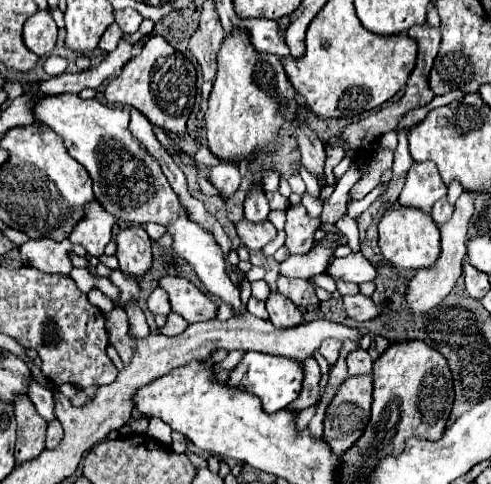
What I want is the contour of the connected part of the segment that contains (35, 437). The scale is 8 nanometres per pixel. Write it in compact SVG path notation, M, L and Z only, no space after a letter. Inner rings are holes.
M16 394L14 396L16 420L18 420L18 440L16 440L16 462L22 464L44 450L44 432L46 420L38 416L34 404L30 404L30 396Z

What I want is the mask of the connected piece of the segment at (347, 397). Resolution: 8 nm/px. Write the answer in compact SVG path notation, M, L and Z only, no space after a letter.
M350 376L348 380L342 382L324 418L324 440L334 454L346 452L346 448L350 448L362 436L370 418L370 404L372 404L372 376Z

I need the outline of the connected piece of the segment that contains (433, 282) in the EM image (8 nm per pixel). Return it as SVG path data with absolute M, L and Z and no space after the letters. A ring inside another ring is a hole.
M464 192L454 206L454 214L452 214L450 222L440 226L442 254L438 258L438 264L432 266L430 270L418 270L406 288L406 304L408 304L412 316L426 314L426 312L438 308L438 304L450 294L456 280L462 276L462 264L466 260L466 230L468 230L468 222L470 222L472 214L474 214L474 194Z

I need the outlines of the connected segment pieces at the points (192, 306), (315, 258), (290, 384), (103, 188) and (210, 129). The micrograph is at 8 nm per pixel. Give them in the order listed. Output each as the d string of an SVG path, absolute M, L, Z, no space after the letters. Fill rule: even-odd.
M164 276L160 280L160 286L168 292L172 312L180 314L186 322L204 322L216 318L216 304L206 298L204 292L200 292L190 280L180 276Z
M328 232L324 240L314 246L308 254L302 256L290 256L280 264L280 274L286 274L290 278L310 278L316 274L322 274L326 270L326 264L334 258L336 248L340 246L340 236Z
M246 352L240 364L228 374L228 380L226 380L226 386L232 386L262 398L262 410L268 414L274 414L286 408L300 394L300 384L302 384L302 368L298 362L280 358L280 356L260 354L260 352Z
M60 94L38 100L34 106L34 114L34 122L50 126L56 134L60 134L70 156L88 170L94 180L94 196L110 214L124 222L142 226L148 222L166 226L168 234L174 238L174 252L194 268L204 288L218 300L226 302L236 316L244 316L248 312L246 304L240 298L240 288L226 274L226 258L218 248L218 242L200 224L190 220L188 210L180 204L178 194L170 188L170 182L160 170L160 164L128 130L128 108L110 108L100 104L96 98L82 100L76 94Z
M234 30L224 38L216 60L218 74L204 114L206 144L222 162L240 164L248 156L266 160L280 148L282 126L296 120L296 90L288 82L280 58L268 54L268 60L264 60L264 56L252 48L242 30Z

